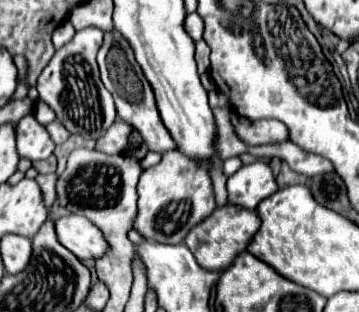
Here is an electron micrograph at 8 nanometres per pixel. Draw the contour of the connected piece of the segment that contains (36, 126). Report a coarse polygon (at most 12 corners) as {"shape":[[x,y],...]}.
{"shape":[[32,113],[16,125],[16,149],[30,161],[48,159],[54,141]]}

